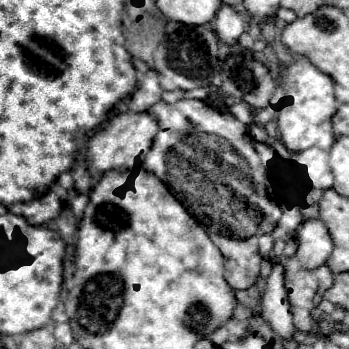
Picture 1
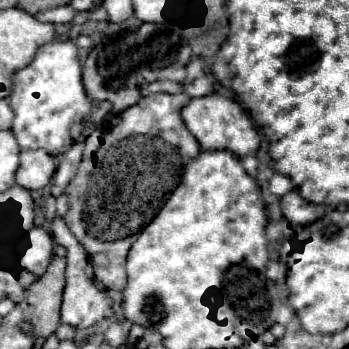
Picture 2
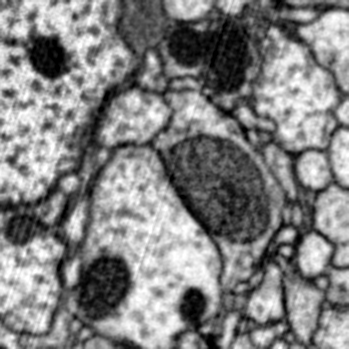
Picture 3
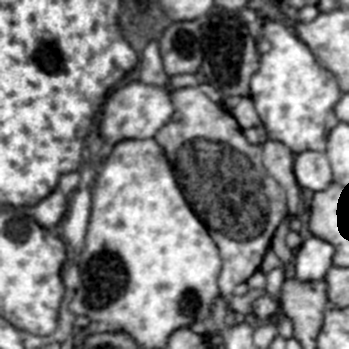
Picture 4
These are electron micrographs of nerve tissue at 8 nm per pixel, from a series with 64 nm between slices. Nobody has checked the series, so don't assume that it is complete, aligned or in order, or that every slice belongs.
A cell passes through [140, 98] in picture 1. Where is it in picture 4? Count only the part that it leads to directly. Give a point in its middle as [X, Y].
[152, 73]

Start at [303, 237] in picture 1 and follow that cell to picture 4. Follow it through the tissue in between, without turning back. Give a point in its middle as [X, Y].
[313, 259]

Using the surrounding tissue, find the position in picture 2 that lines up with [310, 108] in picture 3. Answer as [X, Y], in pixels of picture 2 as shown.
[38, 108]

